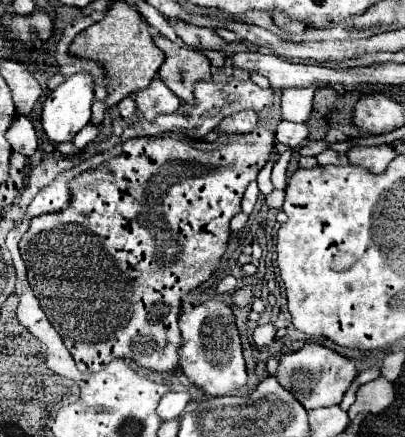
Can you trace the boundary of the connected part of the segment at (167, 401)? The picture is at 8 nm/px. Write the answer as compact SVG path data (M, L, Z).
M171 391L167 395L163 395L163 399L159 401L159 407L157 407L157 413L163 421L173 421L173 419L179 419L185 405L189 403L189 393L187 391Z

